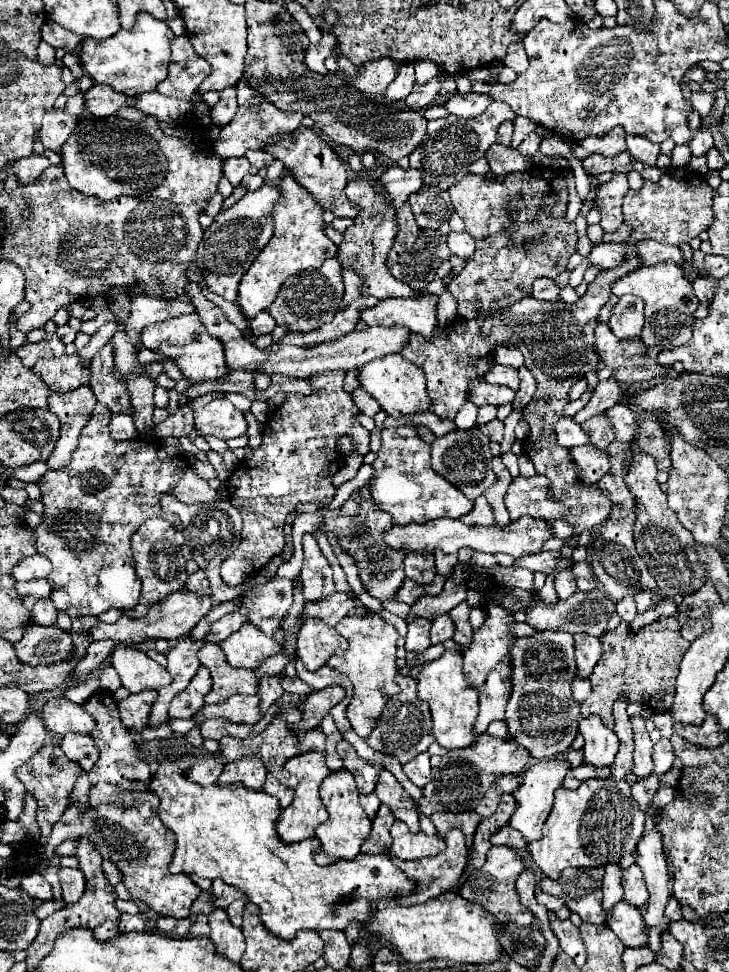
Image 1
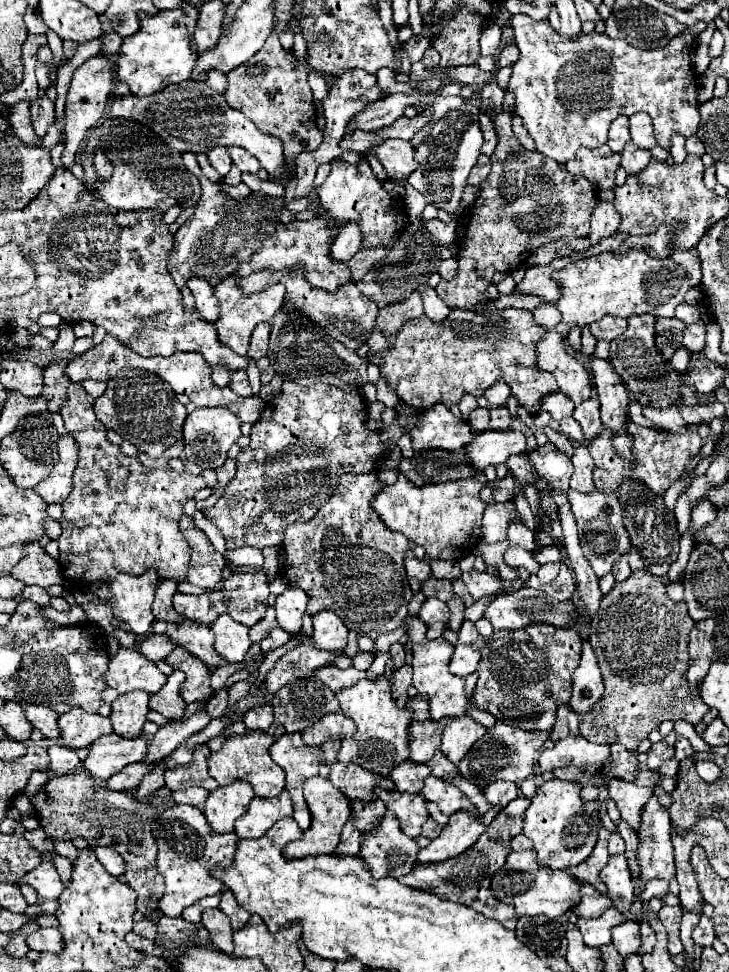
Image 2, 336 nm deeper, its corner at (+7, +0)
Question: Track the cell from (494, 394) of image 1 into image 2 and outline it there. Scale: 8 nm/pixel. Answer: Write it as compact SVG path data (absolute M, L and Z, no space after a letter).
M471 393L463 395L463 399L461 399L461 403L459 403L459 409L461 409L461 413L463 413L463 419L467 419L469 413L471 413L473 409L477 409L477 407L479 407L479 403L477 403L477 397L475 397L475 395L471 395Z

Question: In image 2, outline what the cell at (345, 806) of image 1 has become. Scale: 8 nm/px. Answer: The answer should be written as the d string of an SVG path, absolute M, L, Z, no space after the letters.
M319 775L305 781L303 793L305 793L305 801L311 811L313 825L307 831L303 831L303 837L299 841L289 843L283 849L283 855L287 859L303 859L303 857L315 857L315 855L323 855L323 853L335 853L335 849L341 841L341 829L351 815L351 803L347 801L347 797L343 797L343 793L337 787L331 785L329 779L319 777Z

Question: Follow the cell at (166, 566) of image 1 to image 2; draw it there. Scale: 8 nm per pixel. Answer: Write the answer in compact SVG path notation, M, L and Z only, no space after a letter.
M147 569L143 575L119 573L119 577L109 583L111 597L107 599L107 605L113 609L113 617L129 623L131 631L137 635L147 635L155 621L151 603L157 581L159 573L155 569Z

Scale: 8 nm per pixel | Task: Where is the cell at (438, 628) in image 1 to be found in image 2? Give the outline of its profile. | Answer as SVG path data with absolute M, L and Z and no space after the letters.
M449 599L447 605L449 605L449 621L447 621L447 629L457 631L459 625L463 623L463 611L465 611L465 605L463 605L461 599Z

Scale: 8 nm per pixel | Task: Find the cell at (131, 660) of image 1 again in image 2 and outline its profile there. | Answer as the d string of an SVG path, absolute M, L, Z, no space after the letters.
M119 649L109 661L109 669L105 673L107 685L121 695L135 689L153 695L165 685L165 679L167 677L155 667L155 663L137 649Z

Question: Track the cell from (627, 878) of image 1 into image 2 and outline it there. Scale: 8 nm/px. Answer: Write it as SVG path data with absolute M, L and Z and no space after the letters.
M625 855L611 857L609 863L601 869L599 879L607 885L607 893L613 901L613 905L621 913L627 913L627 909L631 907L631 901L633 901L635 883L631 879L631 871L629 871Z

